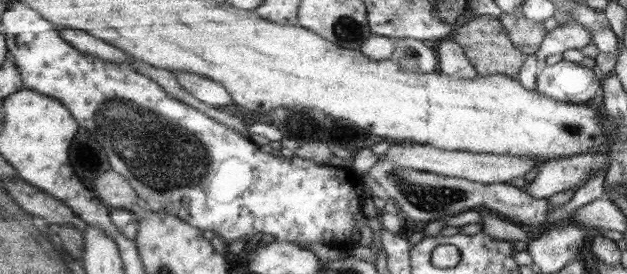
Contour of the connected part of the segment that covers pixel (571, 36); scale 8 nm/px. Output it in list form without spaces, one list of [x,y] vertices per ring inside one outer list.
[[[568,21],[568,23],[564,23],[547,33],[542,47],[536,53],[537,63],[541,68],[548,56],[562,54],[568,49],[581,50],[589,43],[592,43],[592,33],[588,31],[588,27],[578,25],[574,21]]]

